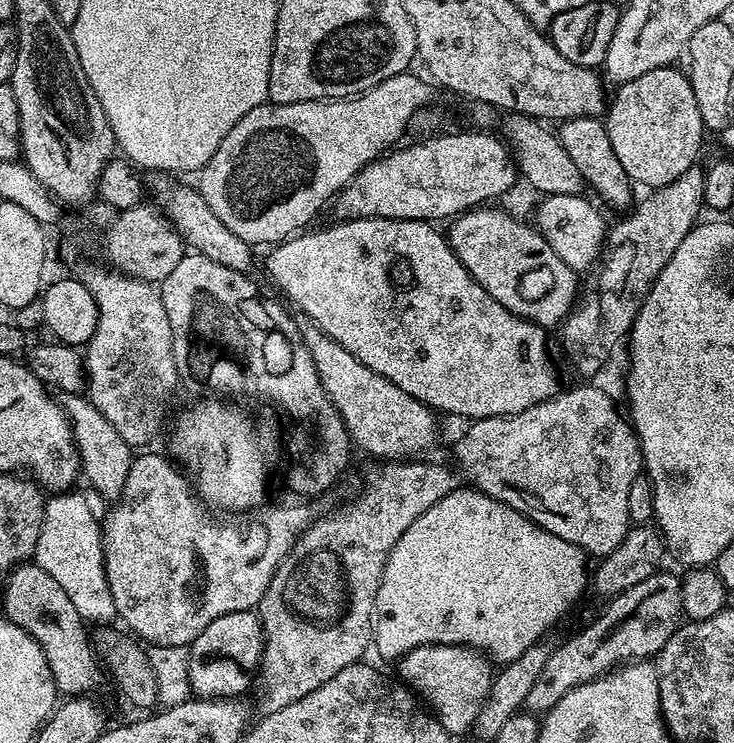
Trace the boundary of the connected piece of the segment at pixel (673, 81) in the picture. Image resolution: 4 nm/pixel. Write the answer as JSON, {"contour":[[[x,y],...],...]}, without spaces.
{"contour":[[[669,66],[667,68],[659,68],[658,70],[650,70],[650,74],[642,74],[642,78],[634,78],[630,82],[619,85],[615,89],[616,93],[611,93],[610,103],[606,108],[606,127],[610,143],[614,146],[614,154],[618,154],[618,162],[622,162],[622,170],[626,170],[626,174],[637,185],[645,184],[645,189],[661,188],[670,182],[674,182],[678,178],[682,178],[682,174],[686,174],[686,170],[690,170],[697,163],[696,160],[700,156],[700,147],[704,144],[704,136],[706,129],[702,122],[702,117],[698,112],[698,103],[694,100],[694,90],[691,89],[691,82],[683,71],[679,72],[679,67]]]}

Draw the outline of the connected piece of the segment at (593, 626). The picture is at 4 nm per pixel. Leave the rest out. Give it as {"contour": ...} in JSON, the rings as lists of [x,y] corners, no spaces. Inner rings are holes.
{"contour":[[[661,570],[646,578],[646,582],[638,582],[638,586],[630,586],[630,590],[611,597],[597,620],[590,621],[565,644],[549,651],[546,666],[542,666],[538,678],[534,678],[530,690],[524,695],[523,707],[532,714],[549,712],[558,698],[565,696],[576,684],[596,680],[622,664],[648,660],[659,654],[682,623],[680,582],[679,575]]]}

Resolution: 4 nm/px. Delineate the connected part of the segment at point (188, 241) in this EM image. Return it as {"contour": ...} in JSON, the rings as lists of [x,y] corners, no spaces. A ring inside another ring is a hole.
{"contour":[[[152,174],[146,180],[146,188],[152,191],[152,196],[156,199],[155,207],[168,220],[169,224],[175,228],[181,240],[193,253],[210,258],[222,266],[230,266],[230,270],[238,270],[242,273],[249,271],[248,267],[252,264],[253,245],[246,243],[238,234],[222,223],[206,206],[206,198],[195,187],[187,188],[184,184],[179,184],[179,179],[173,178],[168,174]]]}

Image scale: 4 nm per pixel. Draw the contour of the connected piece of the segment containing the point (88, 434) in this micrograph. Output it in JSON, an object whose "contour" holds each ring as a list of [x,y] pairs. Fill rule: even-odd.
{"contour":[[[68,394],[63,397],[62,407],[68,415],[68,424],[72,428],[72,437],[80,455],[80,471],[83,479],[100,496],[105,496],[108,502],[119,497],[122,486],[126,486],[126,474],[130,474],[130,466],[134,459],[133,449],[122,442],[118,430],[102,418],[102,414],[84,394]]]}

